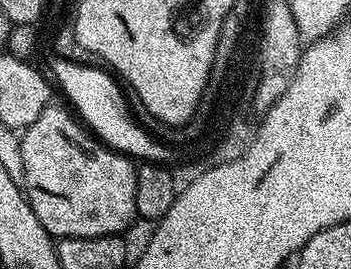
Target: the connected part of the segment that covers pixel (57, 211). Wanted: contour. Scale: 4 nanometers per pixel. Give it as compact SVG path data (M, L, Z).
M46 104L43 115L20 134L25 198L54 239L124 234L124 229L135 221L137 211L134 162L102 144L68 111Z

